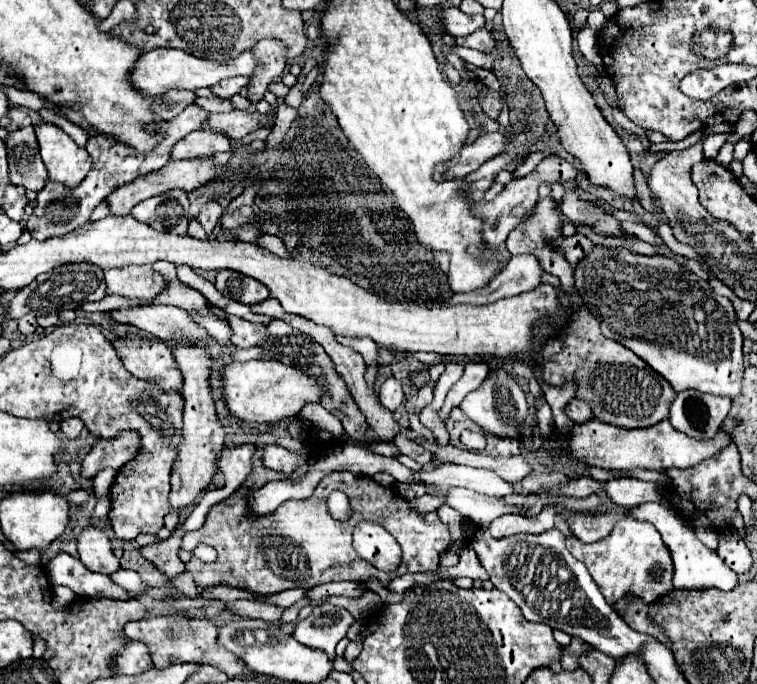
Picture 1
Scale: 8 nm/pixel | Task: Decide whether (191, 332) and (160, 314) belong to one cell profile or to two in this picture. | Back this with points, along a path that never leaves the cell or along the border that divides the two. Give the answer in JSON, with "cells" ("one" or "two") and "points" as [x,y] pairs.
{"cells":"one","points":[[176,318]]}

